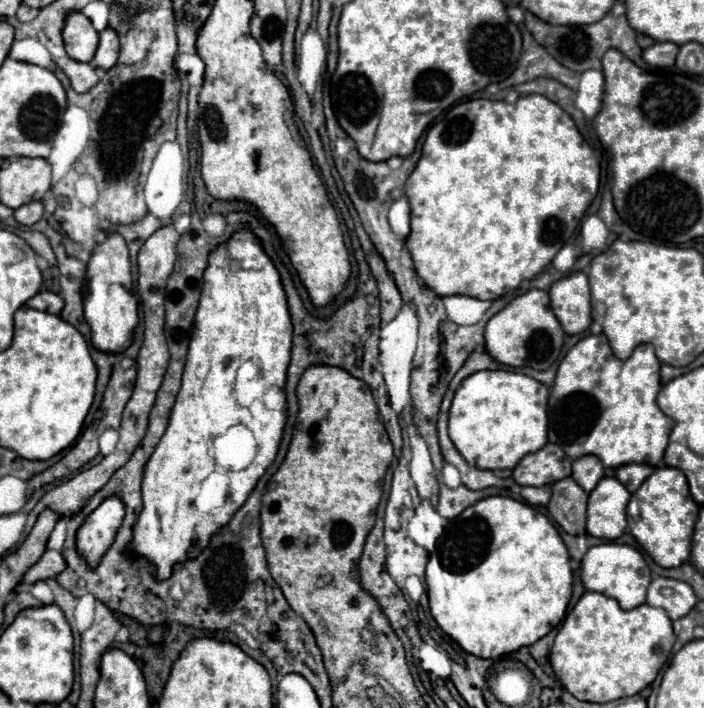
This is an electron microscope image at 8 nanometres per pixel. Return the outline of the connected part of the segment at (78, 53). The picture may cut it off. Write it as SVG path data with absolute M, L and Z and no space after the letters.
M70 11L62 29L66 53L74 61L92 61L98 47L98 31L82 11Z

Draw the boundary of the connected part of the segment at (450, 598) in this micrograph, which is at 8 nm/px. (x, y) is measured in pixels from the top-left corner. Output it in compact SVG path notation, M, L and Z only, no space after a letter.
M494 495L478 501L464 509L456 519L448 521L436 543L436 551L430 555L426 585L430 611L438 627L466 653L482 659L498 659L536 643L564 619L572 595L570 555L560 533L546 515L538 513L528 503Z

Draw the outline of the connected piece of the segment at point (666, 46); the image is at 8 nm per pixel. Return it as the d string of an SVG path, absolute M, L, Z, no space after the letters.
M654 43L652 47L644 49L644 61L652 67L672 67L678 55L678 45L676 43Z

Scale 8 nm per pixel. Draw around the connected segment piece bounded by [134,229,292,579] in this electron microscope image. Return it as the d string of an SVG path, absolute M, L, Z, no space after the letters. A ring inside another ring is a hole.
M248 229L234 233L230 241L214 249L208 259L208 269L204 273L204 289L194 321L194 335L190 341L188 359L184 367L182 389L176 397L176 405L172 407L168 429L144 467L144 477L142 477L144 509L134 525L134 555L146 557L150 563L154 563L158 569L158 579L170 577L174 563L198 555L208 545L208 539L220 527L224 527L224 523L228 523L228 519L236 513L236 509L244 505L244 499L248 499L258 479L274 461L282 439L282 429L286 423L284 385L286 385L286 369L290 363L290 345L292 345L292 321L286 305L286 295L280 283L280 275L272 265L272 261L268 259L268 255L264 253L260 241ZM256 443L260 451L260 461L254 461ZM216 465L236 473L228 473L230 483L228 483L226 503L212 513L200 513L194 507L194 501L200 493L200 485L210 473L216 471Z

